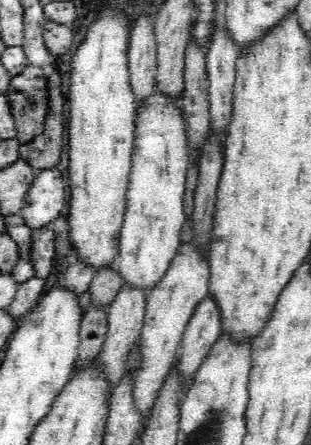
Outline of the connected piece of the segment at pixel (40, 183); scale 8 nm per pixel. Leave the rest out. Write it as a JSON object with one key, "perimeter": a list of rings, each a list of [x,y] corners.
{"perimeter":[[[51,166],[36,172],[19,215],[33,230],[53,222],[61,214],[63,204],[65,180],[59,168]]]}

